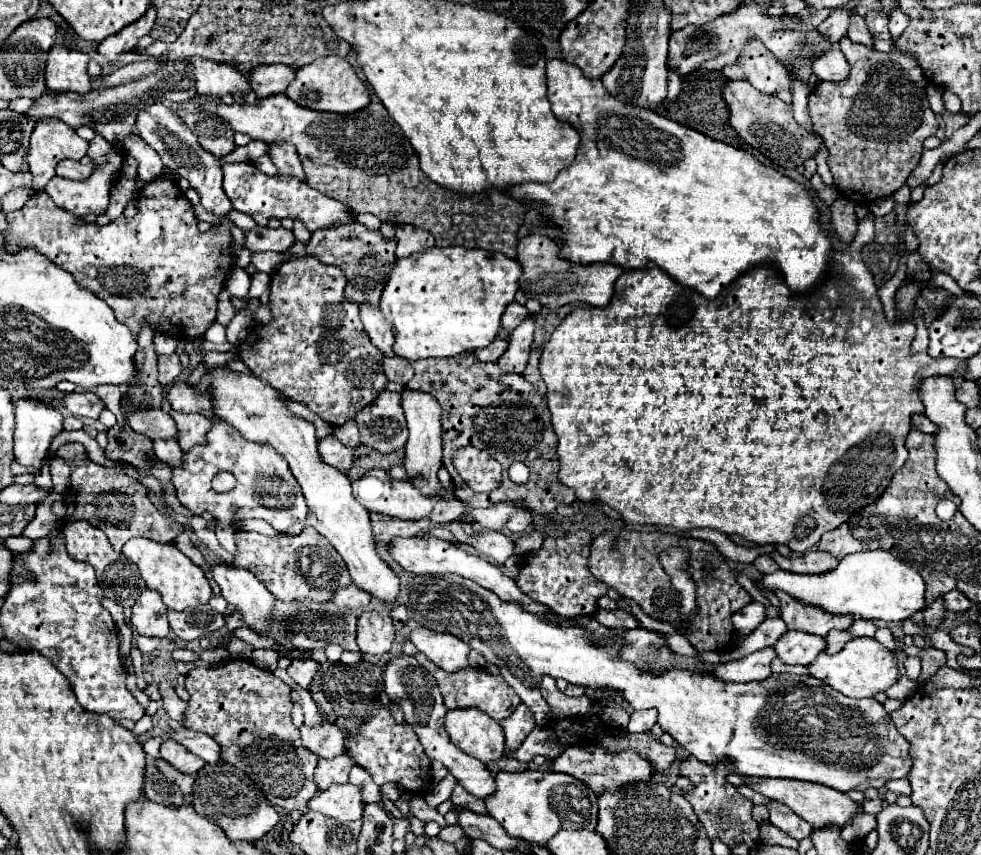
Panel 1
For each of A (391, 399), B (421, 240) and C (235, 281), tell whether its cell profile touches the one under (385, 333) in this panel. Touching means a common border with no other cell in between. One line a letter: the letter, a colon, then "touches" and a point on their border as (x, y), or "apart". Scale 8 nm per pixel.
A: apart
B: apart
C: apart

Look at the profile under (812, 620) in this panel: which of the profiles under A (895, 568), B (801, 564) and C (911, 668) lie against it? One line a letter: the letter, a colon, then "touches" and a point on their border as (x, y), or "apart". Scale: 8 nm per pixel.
A: touches (815, 607)
B: apart
C: apart

